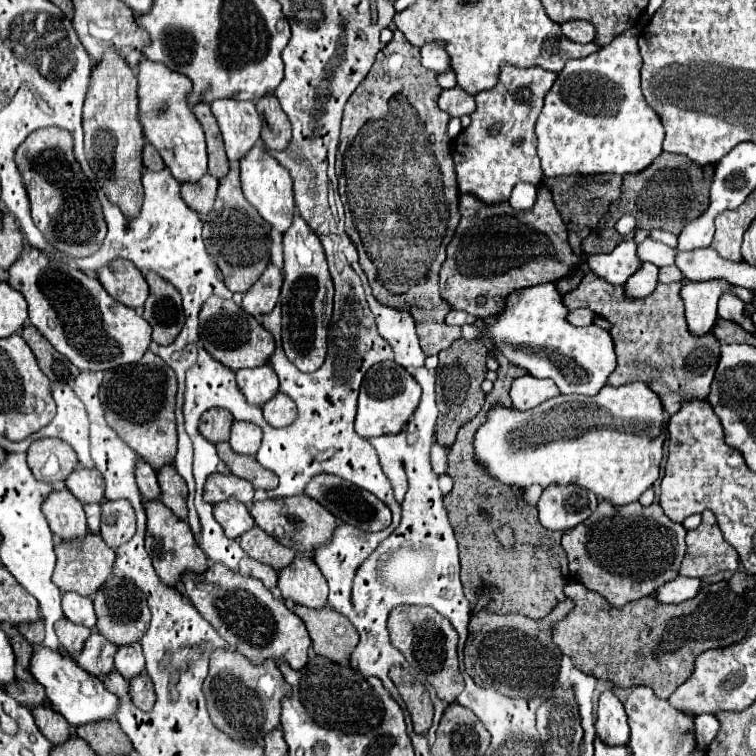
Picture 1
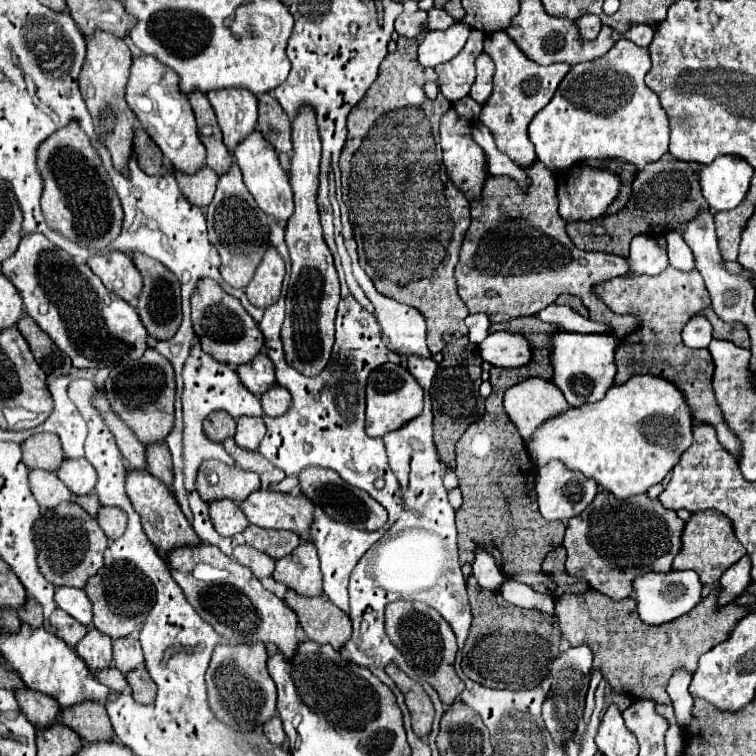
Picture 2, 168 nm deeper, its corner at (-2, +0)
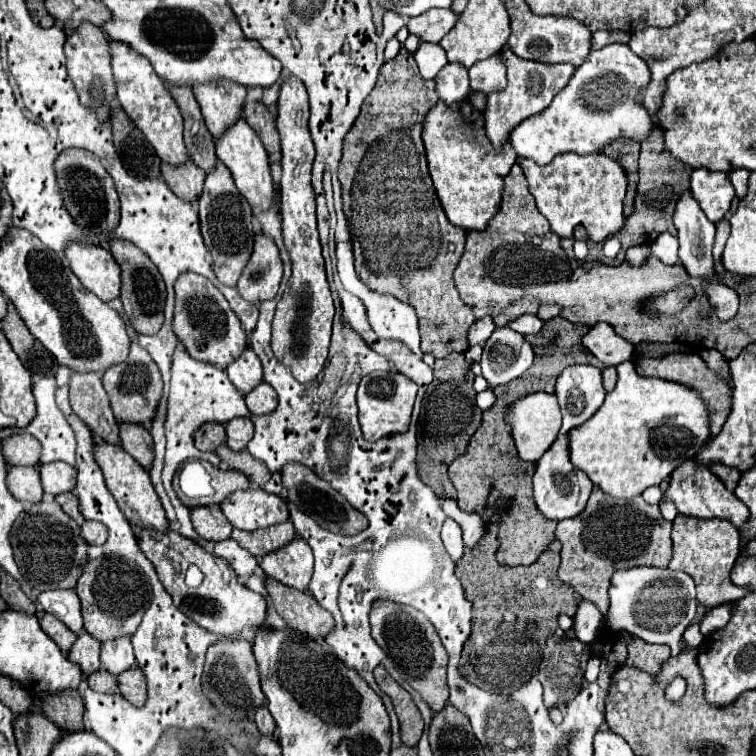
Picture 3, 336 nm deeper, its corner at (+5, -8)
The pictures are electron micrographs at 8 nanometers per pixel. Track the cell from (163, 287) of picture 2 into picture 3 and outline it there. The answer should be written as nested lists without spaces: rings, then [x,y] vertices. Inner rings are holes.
[[[109,239],[109,251],[121,267],[121,303],[129,317],[131,327],[137,333],[153,335],[161,329],[163,323],[163,305],[165,305],[165,283],[157,271],[157,267],[149,261],[145,253],[141,253],[133,243],[121,239]]]

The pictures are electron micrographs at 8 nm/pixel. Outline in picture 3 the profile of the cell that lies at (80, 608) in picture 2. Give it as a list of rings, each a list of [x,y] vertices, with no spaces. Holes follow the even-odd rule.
[[[57,589],[57,591],[43,591],[39,595],[39,605],[45,613],[55,615],[61,619],[73,633],[81,635],[83,631],[83,617],[81,617],[81,605],[75,589]]]

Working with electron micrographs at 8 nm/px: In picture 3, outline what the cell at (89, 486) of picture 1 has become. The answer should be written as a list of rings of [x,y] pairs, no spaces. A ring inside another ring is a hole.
[[[61,461],[41,465],[39,475],[41,475],[43,491],[51,493],[51,495],[71,491],[75,487],[75,483],[77,483],[77,471],[71,465],[61,463]]]

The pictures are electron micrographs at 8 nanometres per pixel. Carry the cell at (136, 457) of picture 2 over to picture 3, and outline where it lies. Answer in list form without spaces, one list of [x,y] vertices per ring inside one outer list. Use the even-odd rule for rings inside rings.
[[[71,373],[69,397],[73,411],[85,421],[85,425],[111,445],[119,445],[117,421],[113,417],[107,393],[97,373]]]

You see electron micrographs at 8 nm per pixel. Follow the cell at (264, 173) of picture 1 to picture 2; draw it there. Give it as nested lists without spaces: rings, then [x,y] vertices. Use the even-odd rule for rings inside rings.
[[[254,131],[250,133],[236,149],[234,149],[234,157],[236,157],[236,163],[240,165],[242,169],[242,175],[244,175],[244,183],[248,187],[248,191],[252,193],[254,201],[258,203],[258,207],[266,213],[266,215],[272,215],[276,221],[280,223],[286,223],[294,211],[294,205],[292,205],[292,189],[290,189],[290,177],[288,173],[280,167],[280,161],[278,161],[278,155],[274,151],[274,147],[262,137],[260,131]]]

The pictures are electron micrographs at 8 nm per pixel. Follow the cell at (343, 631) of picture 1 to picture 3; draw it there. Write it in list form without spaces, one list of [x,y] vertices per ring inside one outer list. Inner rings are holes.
[[[271,577],[265,579],[265,589],[289,627],[307,633],[309,637],[325,637],[333,629],[333,617],[309,593],[287,587]]]

